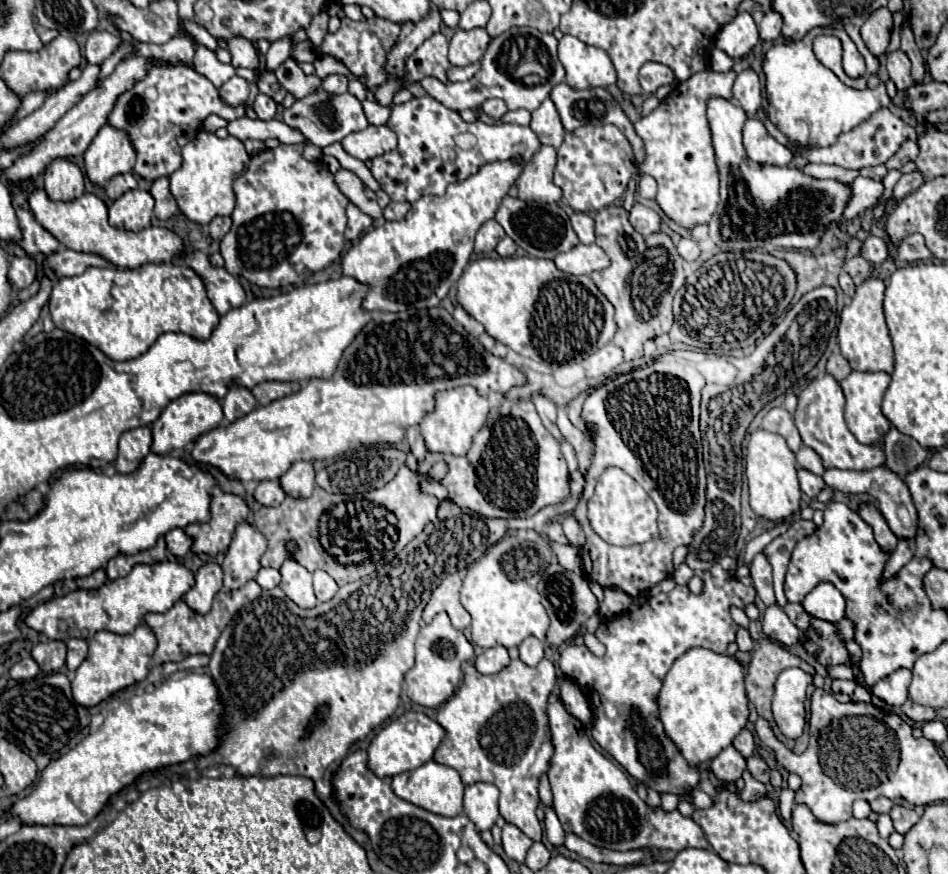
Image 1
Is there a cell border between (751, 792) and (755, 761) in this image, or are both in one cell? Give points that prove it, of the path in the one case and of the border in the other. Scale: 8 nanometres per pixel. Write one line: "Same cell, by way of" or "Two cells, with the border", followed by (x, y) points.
Two cells, with the border (747, 771), (750, 772), (752, 778), (755, 778), (756, 780), (758, 780), (758, 782), (762, 782), (762, 784), (765, 784)

